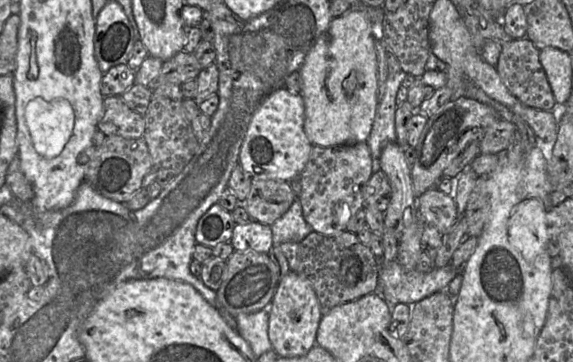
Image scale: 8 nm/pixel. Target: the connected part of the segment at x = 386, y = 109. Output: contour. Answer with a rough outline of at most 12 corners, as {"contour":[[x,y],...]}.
{"contour":[[389,74],[365,142],[373,173],[396,140],[396,95],[407,74]]}

